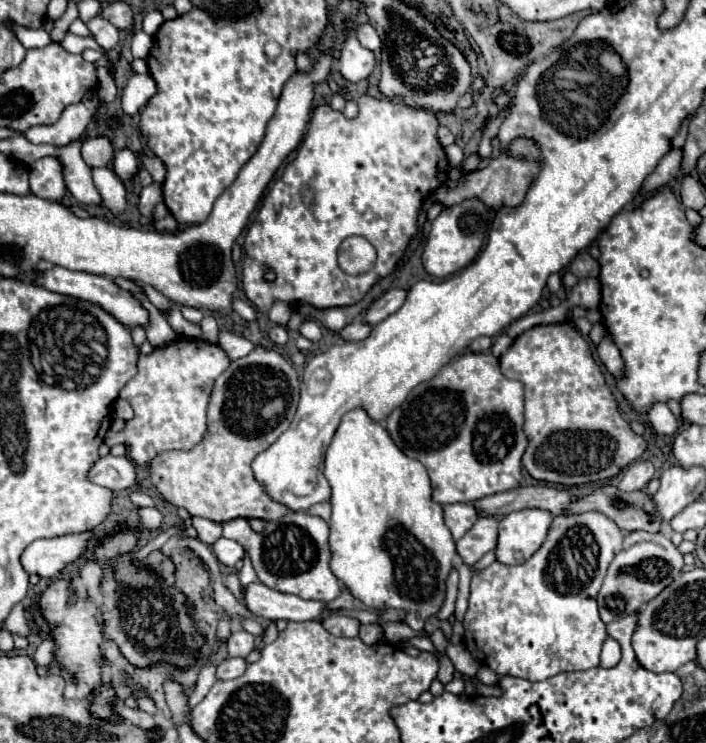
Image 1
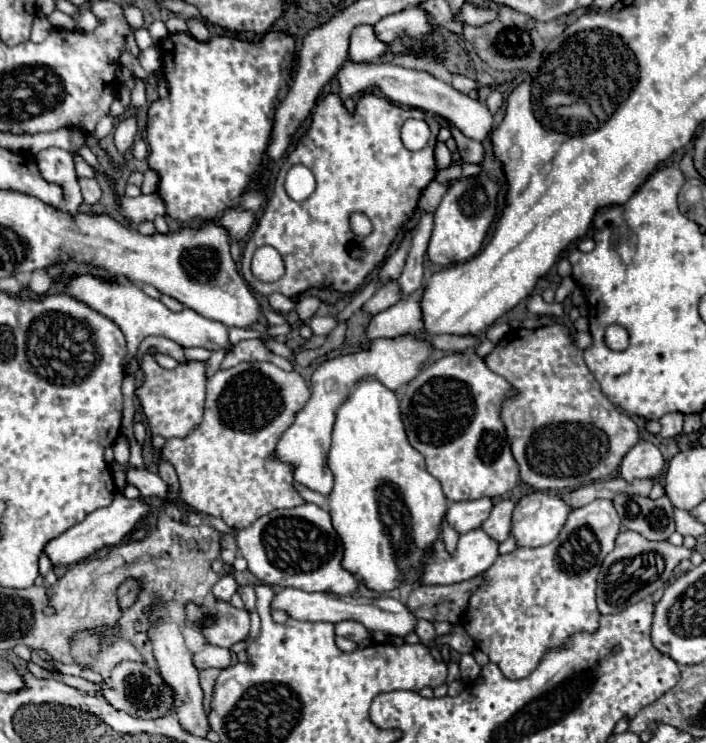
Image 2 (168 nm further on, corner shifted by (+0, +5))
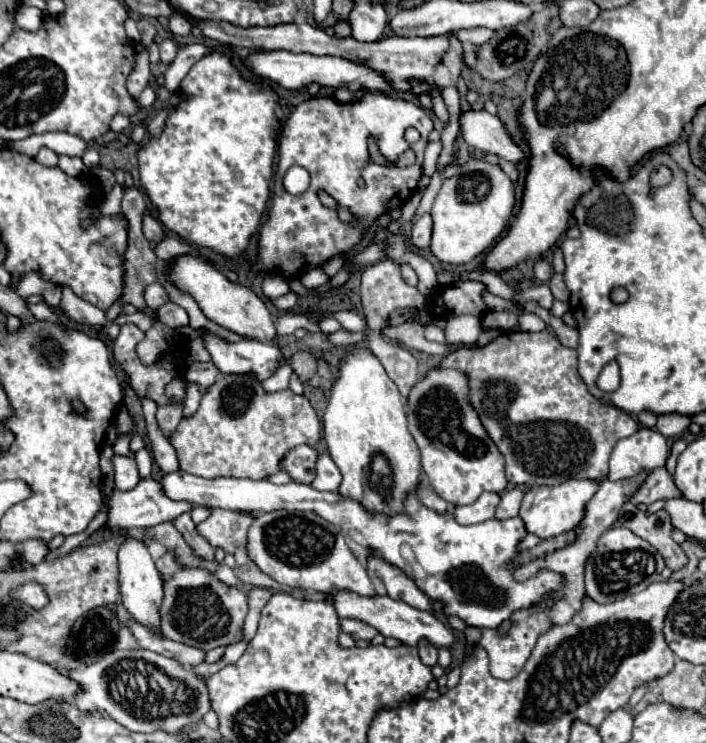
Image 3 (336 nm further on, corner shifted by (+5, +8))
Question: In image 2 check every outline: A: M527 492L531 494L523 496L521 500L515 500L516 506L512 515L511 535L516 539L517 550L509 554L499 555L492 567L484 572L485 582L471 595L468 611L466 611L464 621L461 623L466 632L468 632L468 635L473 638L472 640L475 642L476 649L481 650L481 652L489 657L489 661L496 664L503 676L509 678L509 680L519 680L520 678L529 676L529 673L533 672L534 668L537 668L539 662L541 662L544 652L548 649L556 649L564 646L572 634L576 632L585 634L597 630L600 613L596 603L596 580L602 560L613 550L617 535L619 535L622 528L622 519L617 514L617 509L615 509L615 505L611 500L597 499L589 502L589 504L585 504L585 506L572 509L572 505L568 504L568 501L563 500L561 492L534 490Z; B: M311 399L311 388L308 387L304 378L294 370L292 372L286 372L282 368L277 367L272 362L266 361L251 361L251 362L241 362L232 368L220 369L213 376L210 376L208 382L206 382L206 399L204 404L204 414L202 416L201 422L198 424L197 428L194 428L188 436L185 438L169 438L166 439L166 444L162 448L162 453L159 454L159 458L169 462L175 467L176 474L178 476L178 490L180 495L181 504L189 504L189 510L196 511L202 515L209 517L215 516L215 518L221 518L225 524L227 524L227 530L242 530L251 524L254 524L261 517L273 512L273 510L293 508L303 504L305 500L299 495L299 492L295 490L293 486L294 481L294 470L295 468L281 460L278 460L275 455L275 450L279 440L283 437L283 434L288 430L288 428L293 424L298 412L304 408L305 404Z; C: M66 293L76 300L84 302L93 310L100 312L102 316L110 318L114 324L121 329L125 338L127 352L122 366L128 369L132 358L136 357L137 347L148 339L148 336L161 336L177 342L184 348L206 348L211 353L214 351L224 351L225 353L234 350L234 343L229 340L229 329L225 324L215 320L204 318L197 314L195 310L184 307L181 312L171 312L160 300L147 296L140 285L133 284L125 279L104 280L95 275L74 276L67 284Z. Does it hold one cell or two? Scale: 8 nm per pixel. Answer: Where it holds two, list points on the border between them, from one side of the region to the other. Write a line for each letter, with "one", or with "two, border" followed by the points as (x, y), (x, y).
A: two, border (572, 509), (563, 527), (554, 539), (546, 544), (535, 547), (517, 547)
B: one
C: one

